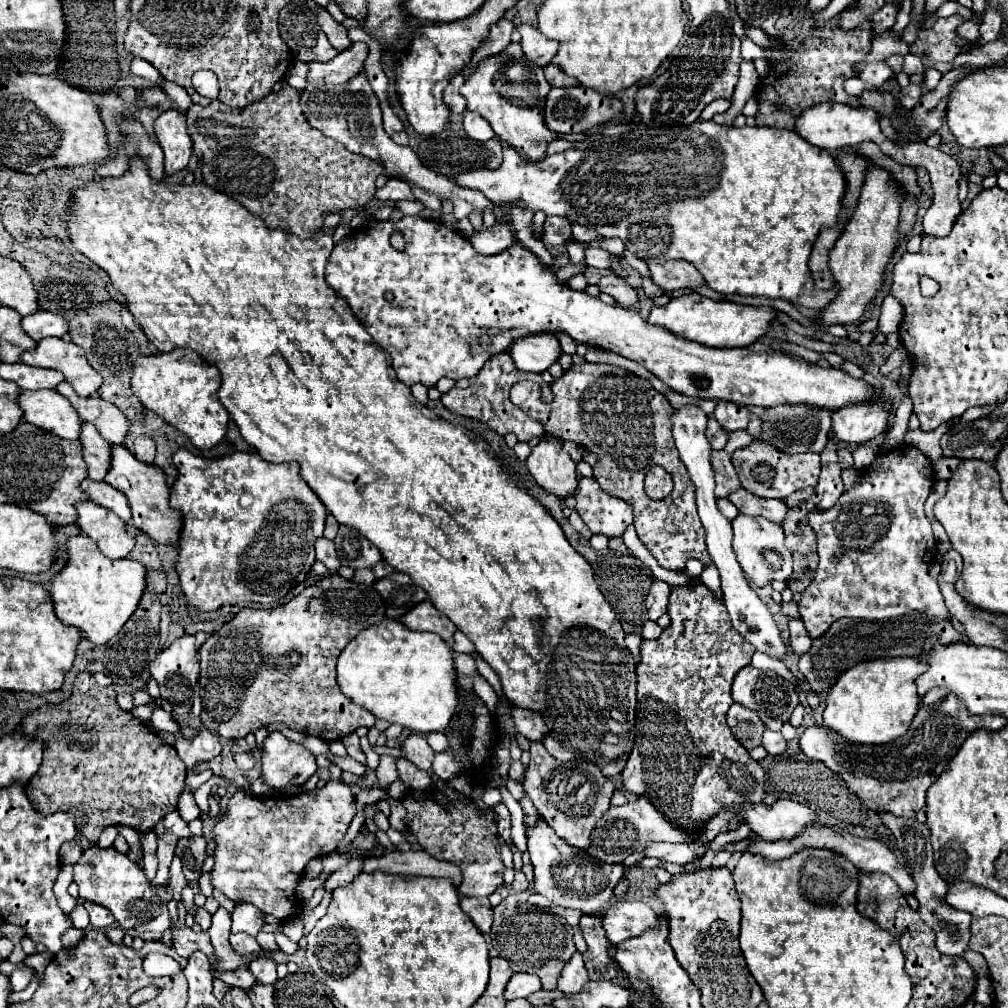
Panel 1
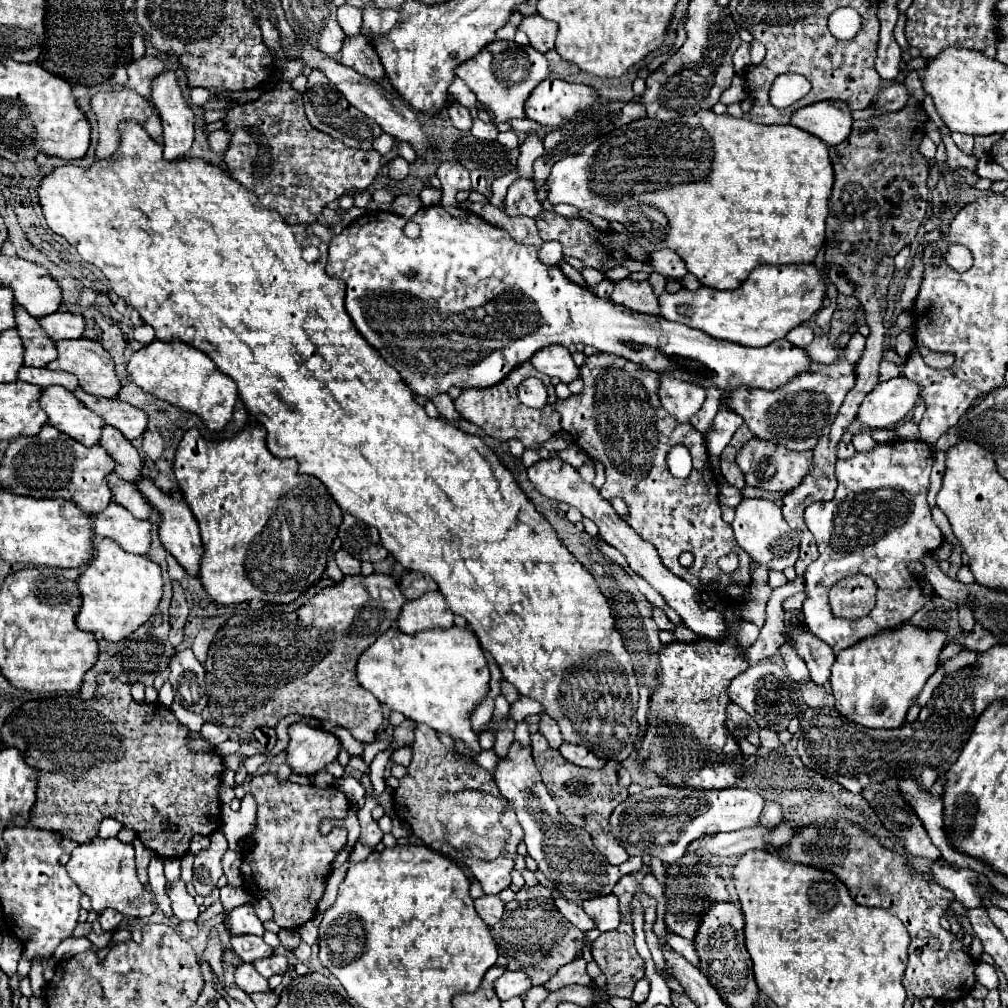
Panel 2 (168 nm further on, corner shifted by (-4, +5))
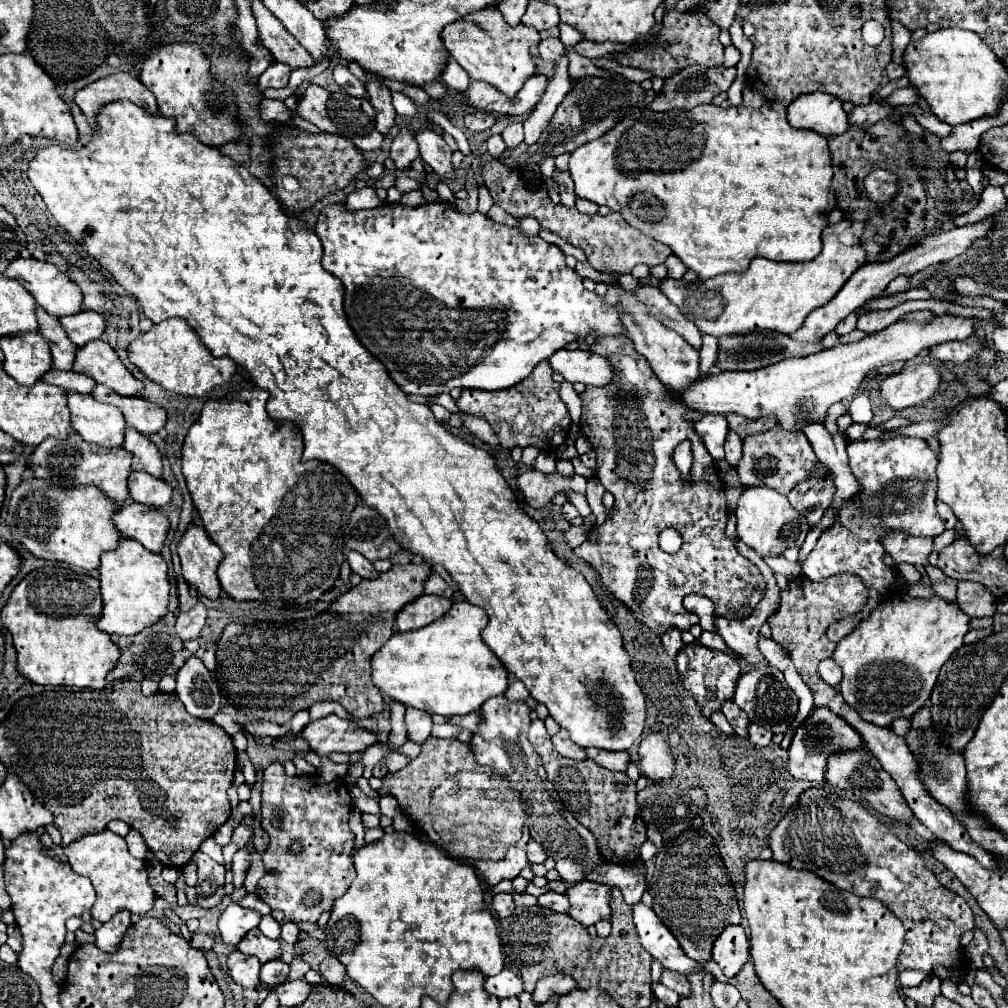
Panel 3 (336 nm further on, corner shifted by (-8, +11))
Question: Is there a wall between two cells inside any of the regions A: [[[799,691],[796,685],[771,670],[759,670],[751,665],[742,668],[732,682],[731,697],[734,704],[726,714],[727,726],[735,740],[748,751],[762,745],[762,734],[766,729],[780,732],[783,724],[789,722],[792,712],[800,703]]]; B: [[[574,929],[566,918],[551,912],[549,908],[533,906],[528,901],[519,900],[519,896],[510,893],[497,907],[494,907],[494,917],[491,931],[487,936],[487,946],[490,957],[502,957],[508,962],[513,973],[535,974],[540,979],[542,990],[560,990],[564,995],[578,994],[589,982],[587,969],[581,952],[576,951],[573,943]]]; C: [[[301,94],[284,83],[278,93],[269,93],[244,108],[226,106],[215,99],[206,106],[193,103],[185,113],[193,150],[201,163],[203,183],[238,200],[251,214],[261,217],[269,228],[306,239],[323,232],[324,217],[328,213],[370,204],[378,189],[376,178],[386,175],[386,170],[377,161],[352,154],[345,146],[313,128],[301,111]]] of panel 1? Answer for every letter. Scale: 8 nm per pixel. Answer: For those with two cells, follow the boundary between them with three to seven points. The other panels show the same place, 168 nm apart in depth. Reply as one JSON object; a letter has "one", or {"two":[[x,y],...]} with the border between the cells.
{"A":{"two":[[734,703],[751,709],[766,728]]},"B":{"two":[[575,950],[558,975],[555,983],[556,988]]},"C":"one"}

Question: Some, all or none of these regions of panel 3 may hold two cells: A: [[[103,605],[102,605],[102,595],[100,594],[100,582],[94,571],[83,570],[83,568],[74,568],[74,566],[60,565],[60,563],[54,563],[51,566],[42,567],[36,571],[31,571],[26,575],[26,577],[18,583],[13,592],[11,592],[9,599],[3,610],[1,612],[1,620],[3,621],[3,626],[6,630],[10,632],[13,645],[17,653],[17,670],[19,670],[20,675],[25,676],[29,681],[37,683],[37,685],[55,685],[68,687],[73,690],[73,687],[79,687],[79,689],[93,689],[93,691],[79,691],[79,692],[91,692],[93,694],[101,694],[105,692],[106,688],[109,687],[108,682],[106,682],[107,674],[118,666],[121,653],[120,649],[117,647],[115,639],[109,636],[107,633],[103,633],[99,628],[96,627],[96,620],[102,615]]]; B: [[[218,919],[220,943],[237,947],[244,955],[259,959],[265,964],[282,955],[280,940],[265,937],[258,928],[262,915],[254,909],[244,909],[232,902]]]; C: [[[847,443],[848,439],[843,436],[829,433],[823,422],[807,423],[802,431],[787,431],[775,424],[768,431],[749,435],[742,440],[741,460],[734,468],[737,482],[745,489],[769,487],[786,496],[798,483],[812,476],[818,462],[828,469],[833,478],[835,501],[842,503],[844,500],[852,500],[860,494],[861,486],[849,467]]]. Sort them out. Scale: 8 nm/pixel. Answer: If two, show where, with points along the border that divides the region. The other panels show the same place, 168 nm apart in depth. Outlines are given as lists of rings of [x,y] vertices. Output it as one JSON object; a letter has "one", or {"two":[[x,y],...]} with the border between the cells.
{"A":"one","B":{"two":[[257,928],[253,928],[248,932],[239,941],[237,946]]},"C":{"two":[[802,431],[810,446],[818,461]]}}

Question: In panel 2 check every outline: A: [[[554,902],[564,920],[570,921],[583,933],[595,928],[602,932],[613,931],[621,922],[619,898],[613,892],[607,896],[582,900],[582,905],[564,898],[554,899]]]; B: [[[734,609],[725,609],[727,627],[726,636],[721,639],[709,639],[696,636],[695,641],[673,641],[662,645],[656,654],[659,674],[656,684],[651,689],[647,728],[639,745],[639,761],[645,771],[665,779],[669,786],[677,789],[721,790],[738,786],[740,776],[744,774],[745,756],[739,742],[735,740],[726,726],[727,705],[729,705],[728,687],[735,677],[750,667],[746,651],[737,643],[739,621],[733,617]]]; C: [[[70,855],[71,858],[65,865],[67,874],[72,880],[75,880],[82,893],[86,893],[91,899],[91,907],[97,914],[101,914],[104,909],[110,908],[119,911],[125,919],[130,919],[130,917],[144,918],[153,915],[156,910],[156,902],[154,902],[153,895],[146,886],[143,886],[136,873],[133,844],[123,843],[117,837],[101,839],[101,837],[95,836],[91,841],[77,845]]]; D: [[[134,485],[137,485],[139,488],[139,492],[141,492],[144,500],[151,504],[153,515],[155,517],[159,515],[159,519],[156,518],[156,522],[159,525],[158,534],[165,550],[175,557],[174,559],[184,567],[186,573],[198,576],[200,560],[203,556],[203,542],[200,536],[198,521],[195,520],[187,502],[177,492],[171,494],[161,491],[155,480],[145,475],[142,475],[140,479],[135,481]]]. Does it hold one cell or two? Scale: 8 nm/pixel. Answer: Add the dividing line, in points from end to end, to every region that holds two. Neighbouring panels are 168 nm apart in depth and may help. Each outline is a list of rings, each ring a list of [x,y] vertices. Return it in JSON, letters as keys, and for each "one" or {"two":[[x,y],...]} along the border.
{"A":{"two":[[582,905],[583,911],[595,923],[596,927]]},"B":"one","C":"one","D":"one"}

